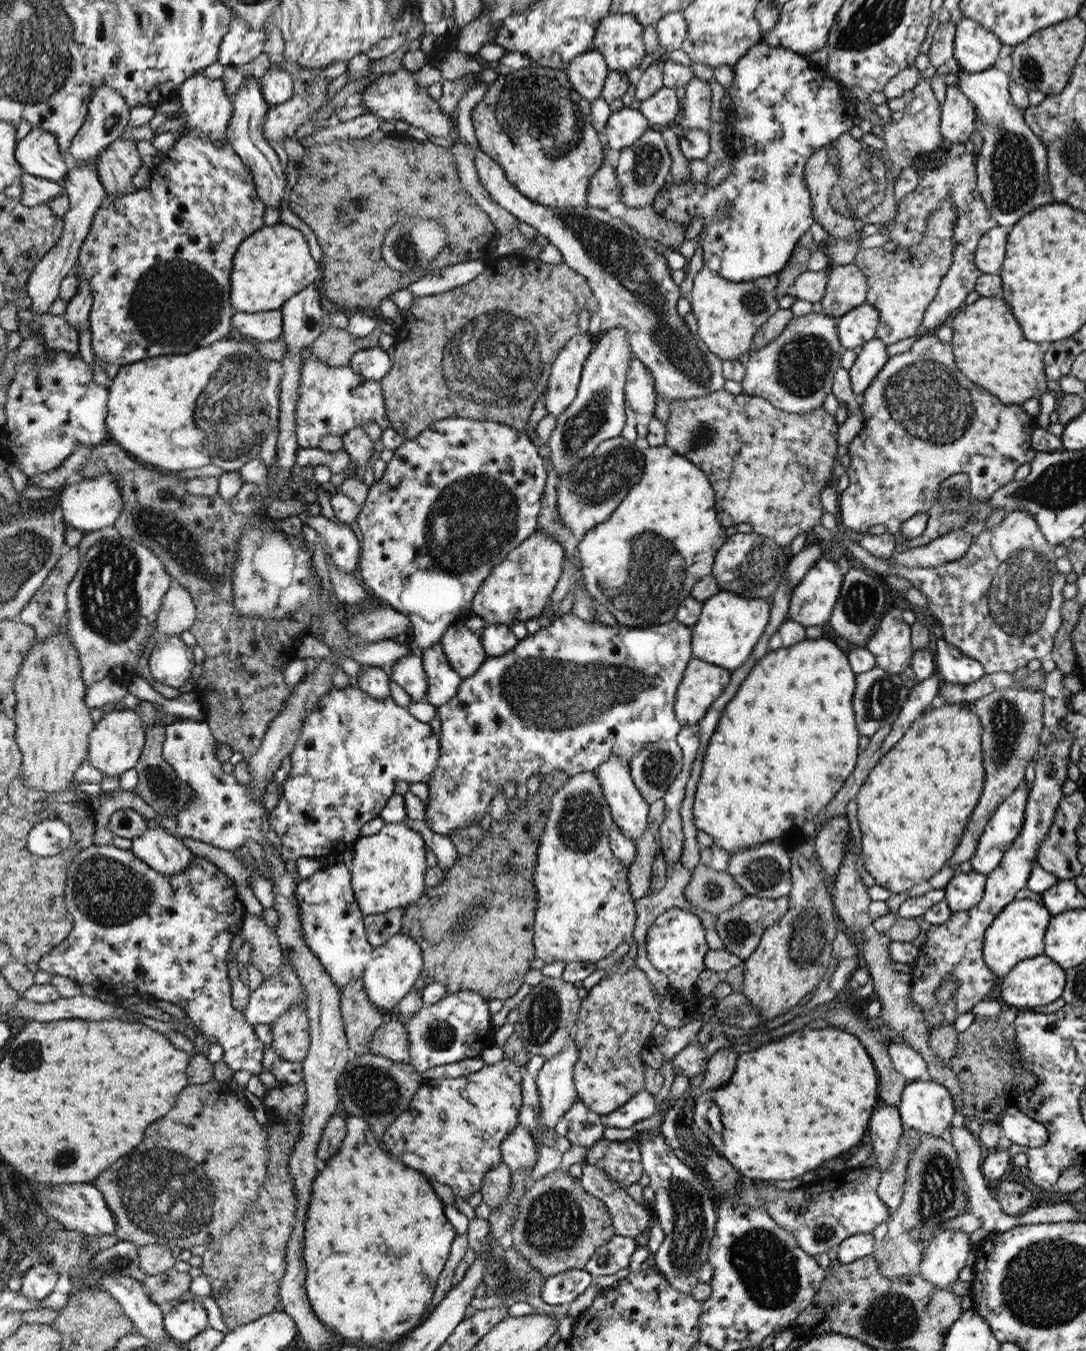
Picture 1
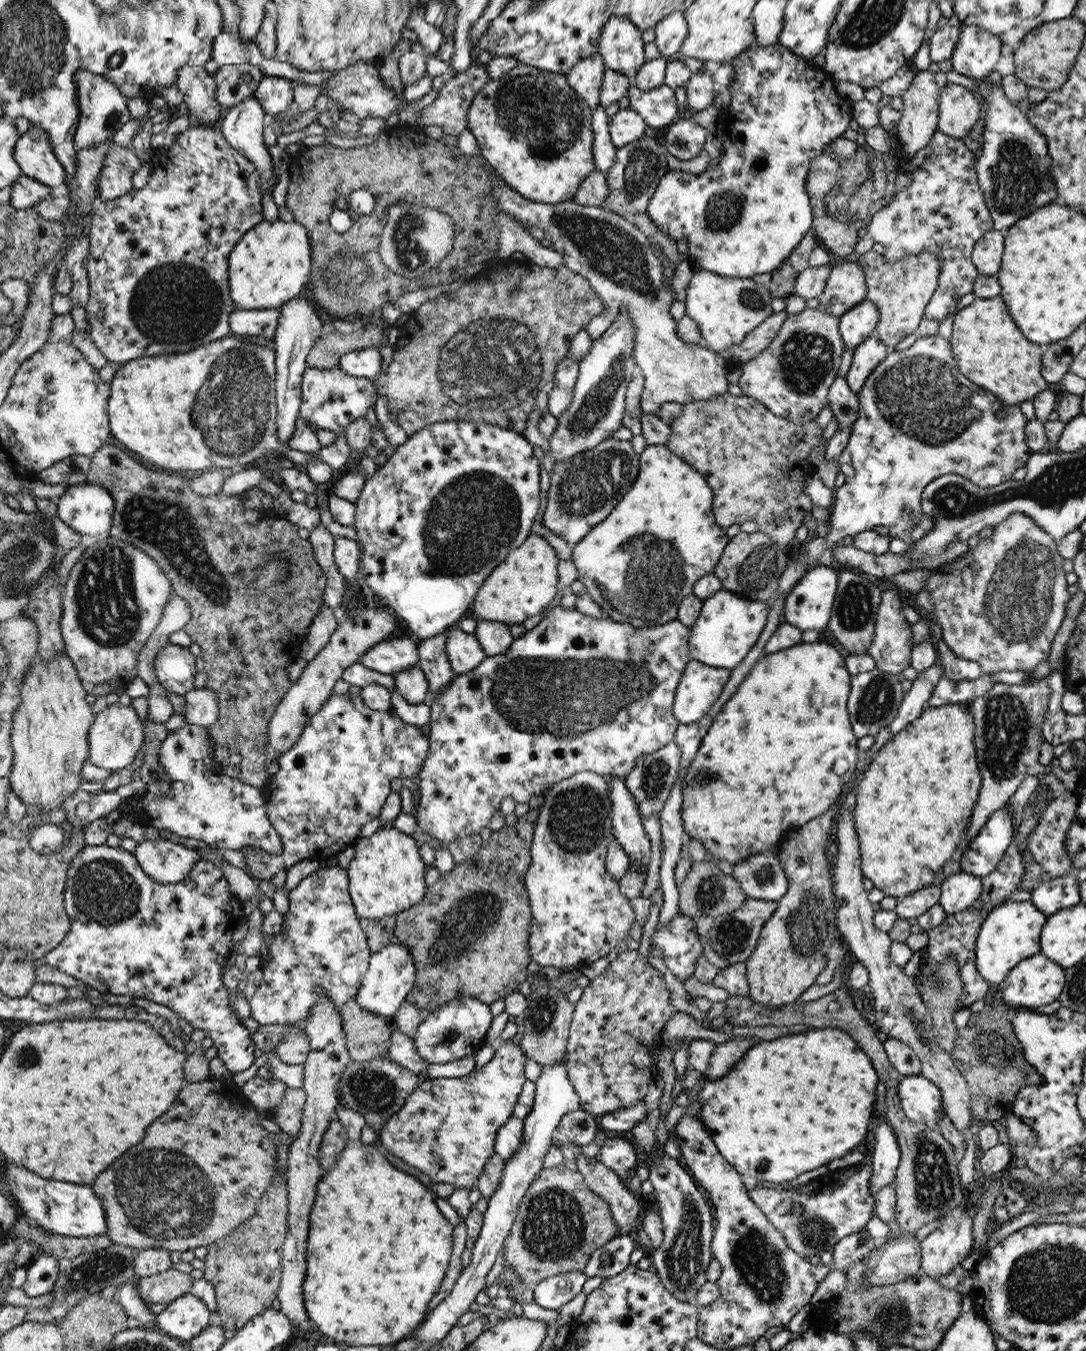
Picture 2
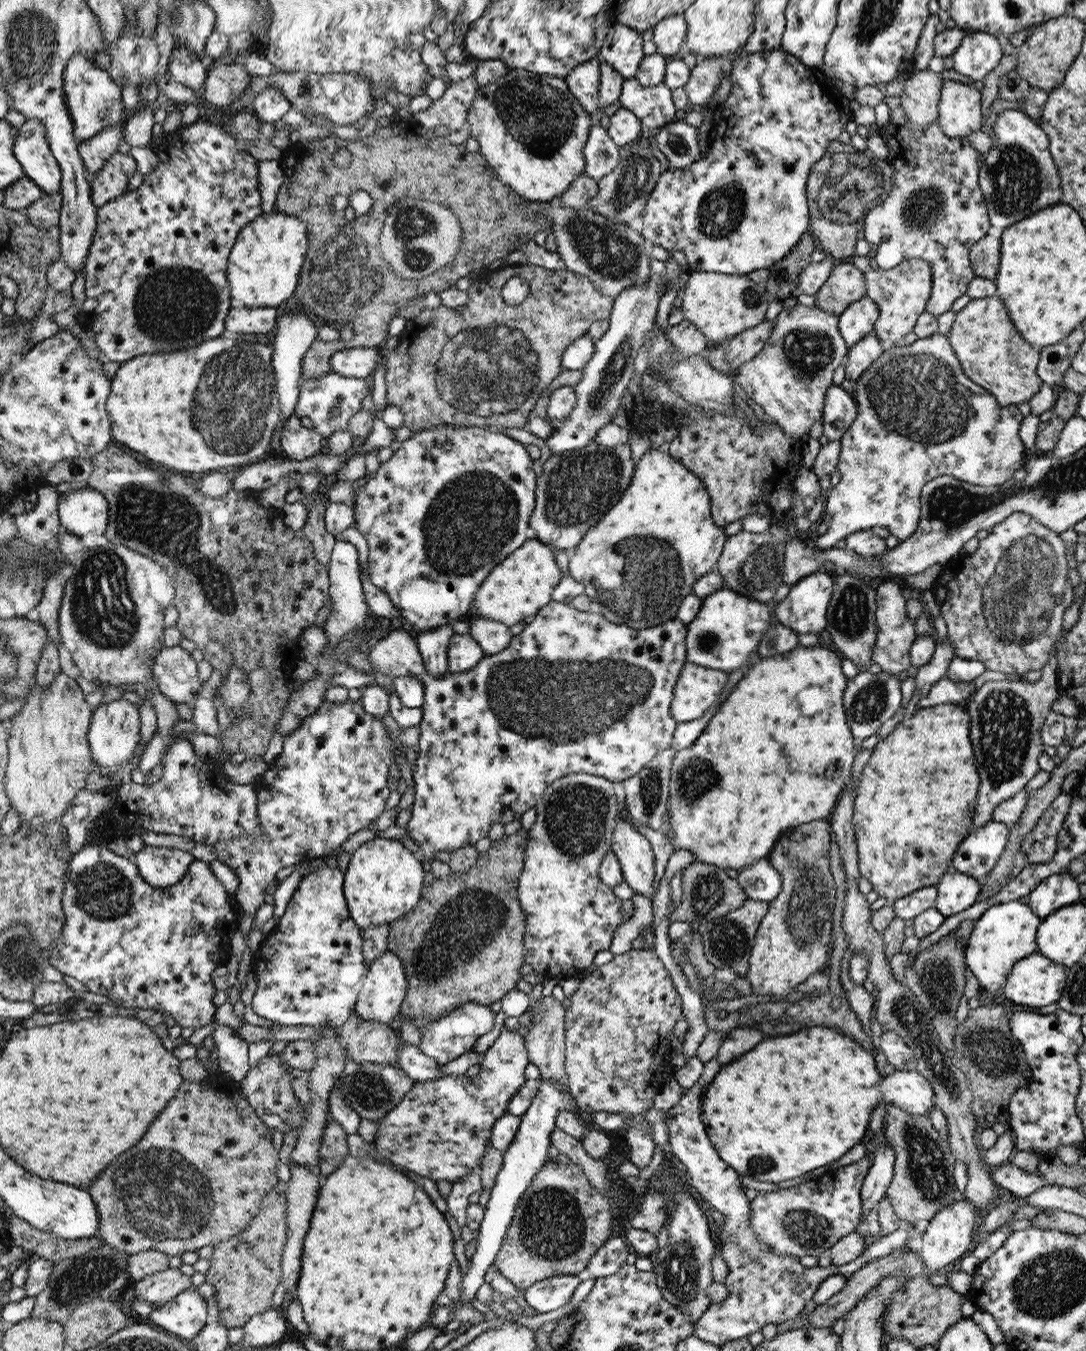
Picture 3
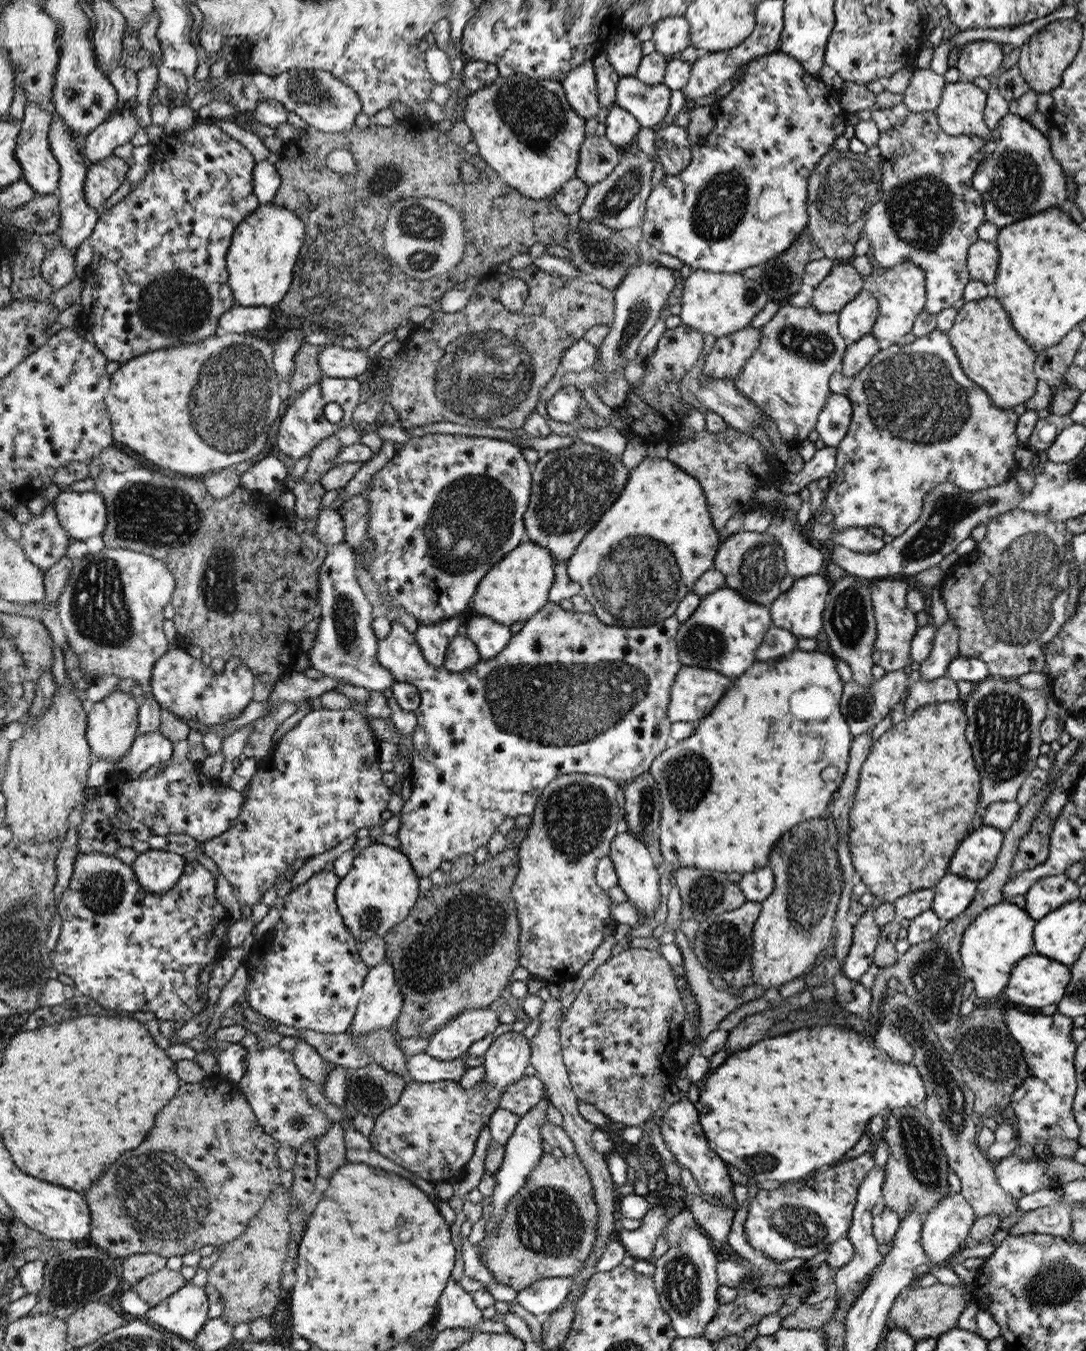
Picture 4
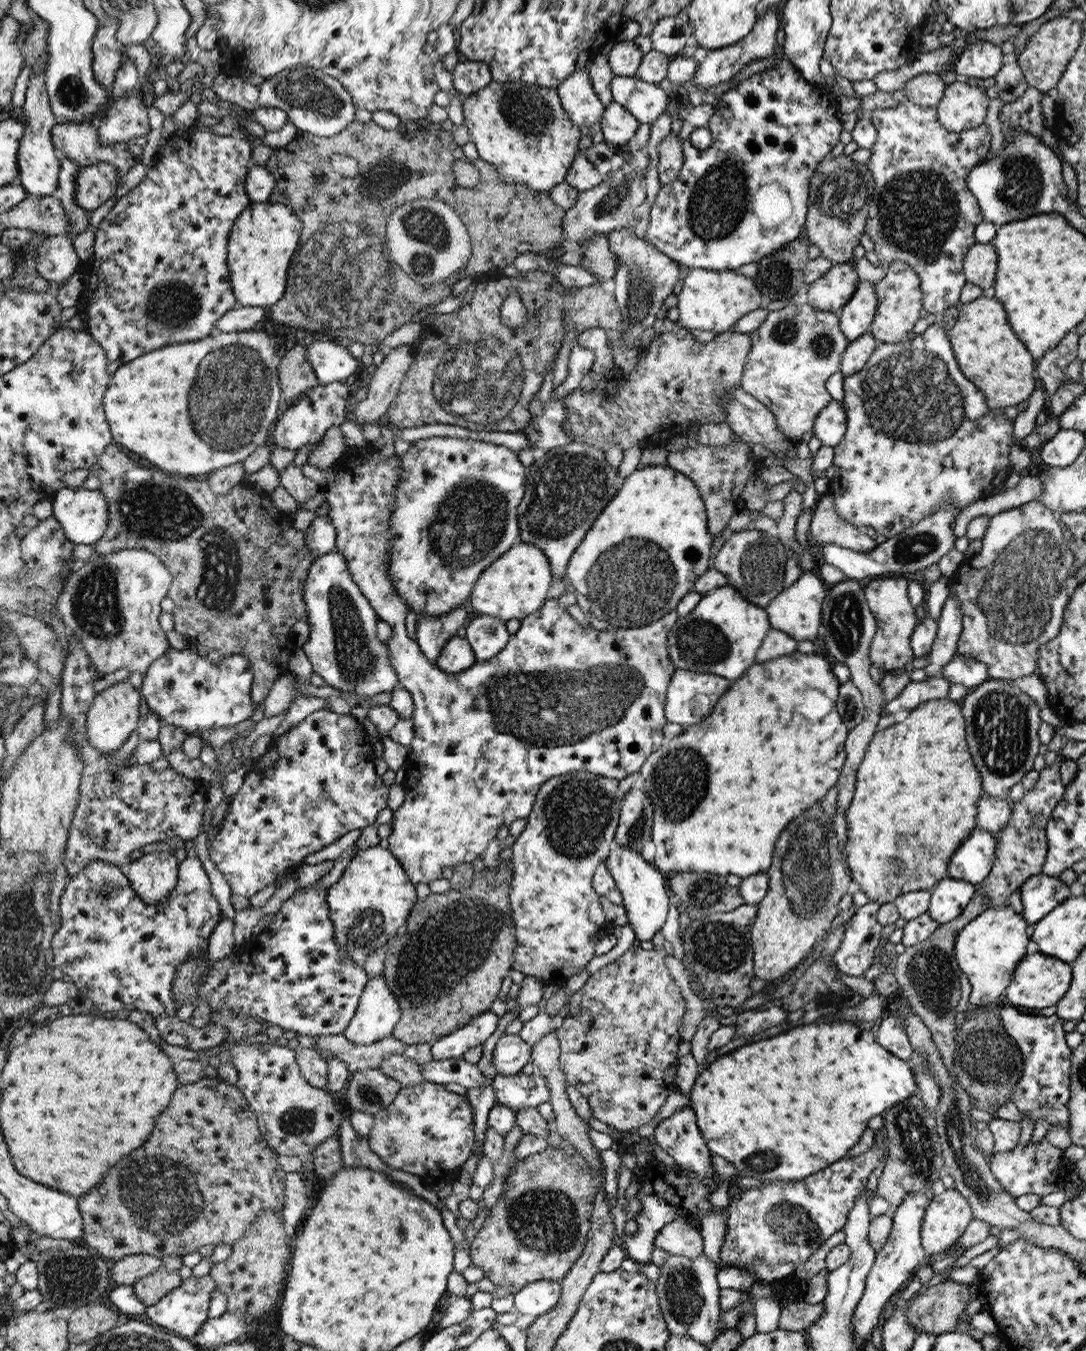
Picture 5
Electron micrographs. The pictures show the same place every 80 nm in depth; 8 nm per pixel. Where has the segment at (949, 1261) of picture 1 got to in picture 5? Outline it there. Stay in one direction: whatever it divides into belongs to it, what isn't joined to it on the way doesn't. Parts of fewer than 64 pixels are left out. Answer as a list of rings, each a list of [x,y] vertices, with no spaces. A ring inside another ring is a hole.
[[[946,1189],[942,1194],[934,1196],[929,1200],[921,1226],[921,1243],[924,1251],[933,1259],[953,1253],[953,1244],[958,1242],[971,1222],[970,1205],[955,1189]]]

